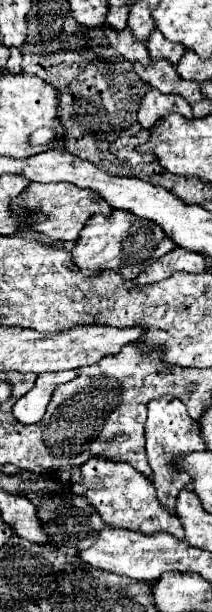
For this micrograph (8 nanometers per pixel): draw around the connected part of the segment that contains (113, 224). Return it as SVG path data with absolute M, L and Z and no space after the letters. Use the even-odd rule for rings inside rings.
M113 210L111 216L93 216L85 224L71 254L73 254L73 262L79 266L79 270L85 276L97 276L97 272L113 270L121 274L125 280L133 280L143 272L141 268L143 262L159 260L163 254L171 252L173 248L175 244L169 238L159 240L155 246L153 240L143 244L143 228L133 234L133 214L127 210Z

